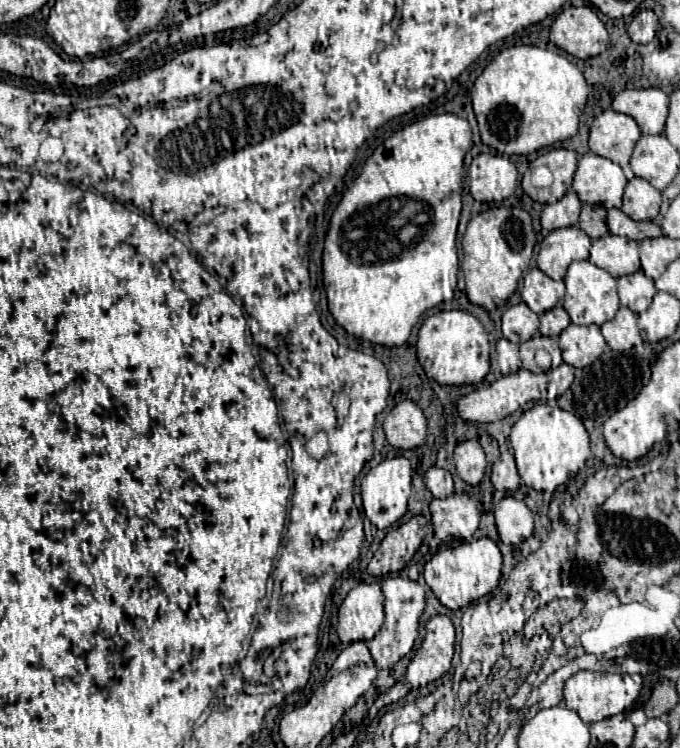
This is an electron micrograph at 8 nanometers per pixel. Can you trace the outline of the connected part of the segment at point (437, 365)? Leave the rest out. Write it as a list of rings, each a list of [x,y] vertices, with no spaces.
[[[443,310],[429,316],[417,334],[417,358],[425,374],[439,384],[481,384],[489,372],[489,340],[483,324],[465,310]]]

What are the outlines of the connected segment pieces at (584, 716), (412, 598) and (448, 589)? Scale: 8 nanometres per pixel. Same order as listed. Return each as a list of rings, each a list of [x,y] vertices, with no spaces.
[[[581,670],[567,678],[565,688],[563,688],[563,702],[569,710],[577,712],[579,718],[585,724],[621,714],[633,706],[633,702],[639,696],[641,686],[631,680],[629,674],[607,674],[607,672],[591,672],[591,670]]]
[[[403,576],[397,578],[385,578],[381,582],[381,590],[385,596],[385,622],[381,630],[375,634],[373,640],[367,642],[369,652],[377,664],[377,668],[389,668],[391,664],[399,662],[407,652],[411,652],[415,638],[417,638],[417,628],[419,628],[419,618],[425,608],[425,590]]]
[[[479,538],[463,542],[455,548],[445,548],[425,564],[423,578],[443,606],[459,610],[469,606],[469,602],[473,602],[475,598],[481,598],[497,588],[501,578],[501,552],[489,538]]]

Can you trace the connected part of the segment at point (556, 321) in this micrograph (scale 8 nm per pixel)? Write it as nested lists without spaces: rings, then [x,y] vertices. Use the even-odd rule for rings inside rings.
[[[557,304],[555,308],[543,312],[539,318],[541,318],[541,328],[539,328],[539,332],[541,332],[543,336],[559,336],[559,334],[569,326],[569,322],[571,322],[571,318],[569,318],[569,314],[565,312],[563,304]]]

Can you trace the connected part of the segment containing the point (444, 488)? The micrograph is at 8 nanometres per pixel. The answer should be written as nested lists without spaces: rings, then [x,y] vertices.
[[[431,466],[425,472],[425,486],[431,490],[431,494],[435,498],[453,494],[453,478],[451,478],[451,472],[447,472],[443,468],[437,468],[437,466]]]

